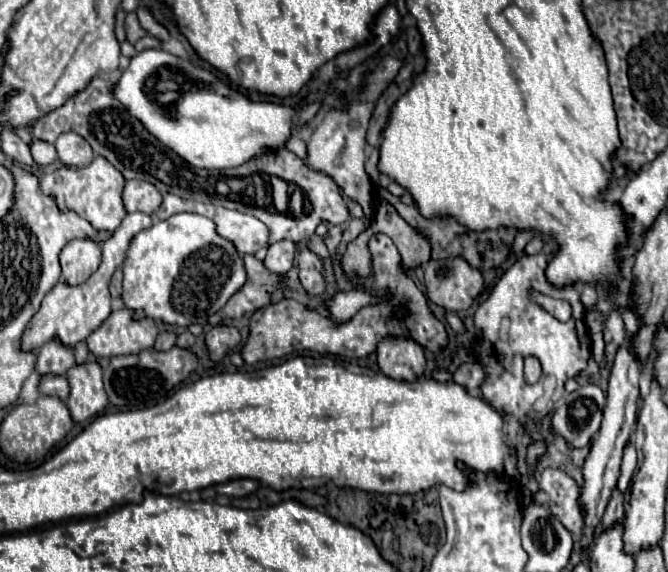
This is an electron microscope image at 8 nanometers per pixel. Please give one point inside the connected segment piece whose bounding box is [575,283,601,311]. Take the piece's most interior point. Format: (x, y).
(589, 295)

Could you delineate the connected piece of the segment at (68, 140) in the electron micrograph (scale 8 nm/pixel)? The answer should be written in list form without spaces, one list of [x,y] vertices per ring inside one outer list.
[[[73,131],[59,135],[59,139],[55,141],[55,149],[57,149],[59,161],[69,167],[85,167],[95,157],[89,143]]]

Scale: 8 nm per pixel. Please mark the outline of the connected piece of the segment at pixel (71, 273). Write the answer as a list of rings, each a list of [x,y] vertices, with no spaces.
[[[71,239],[61,249],[61,267],[65,283],[83,283],[101,263],[101,245],[93,239]]]

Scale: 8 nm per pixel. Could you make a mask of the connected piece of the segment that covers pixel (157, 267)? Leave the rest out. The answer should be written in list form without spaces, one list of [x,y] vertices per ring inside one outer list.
[[[177,213],[165,221],[157,221],[153,227],[139,231],[127,251],[123,263],[123,301],[133,309],[137,319],[149,315],[151,319],[171,325],[189,327],[191,323],[207,325],[209,313],[217,313],[245,283],[245,267],[235,245],[215,231],[215,223],[197,213]]]

